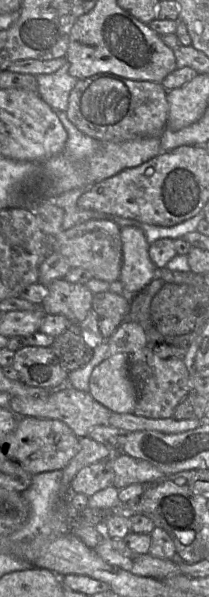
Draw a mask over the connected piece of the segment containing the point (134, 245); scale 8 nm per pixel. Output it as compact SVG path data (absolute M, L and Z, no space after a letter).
M133 226L121 228L123 265L120 280L126 295L143 290L154 278L156 265L149 257L149 246L142 229Z

